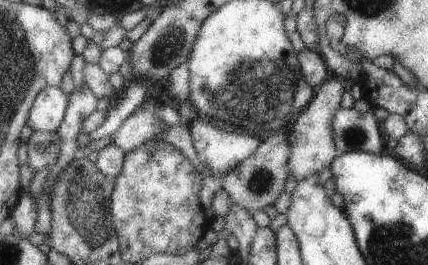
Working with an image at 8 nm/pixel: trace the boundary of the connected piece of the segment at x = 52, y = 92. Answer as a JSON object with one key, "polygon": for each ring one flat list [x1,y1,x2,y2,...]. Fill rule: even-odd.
{"polygon":[[58,85,46,87,33,103,30,127,36,132,53,133,61,128,69,107,70,95,65,94]]}

